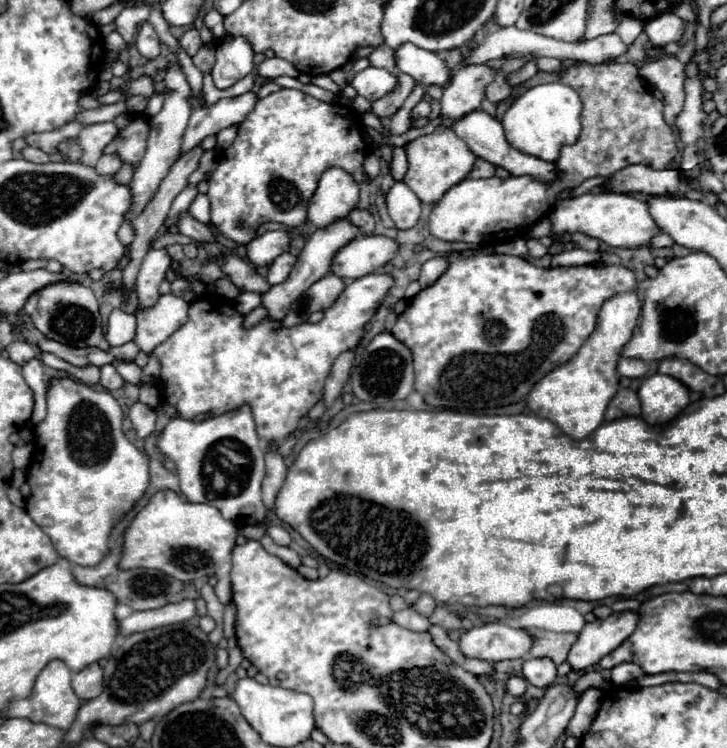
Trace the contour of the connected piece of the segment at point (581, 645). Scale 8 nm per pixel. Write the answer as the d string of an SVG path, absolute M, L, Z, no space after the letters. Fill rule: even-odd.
M617 612L605 620L585 624L585 628L579 632L577 644L573 644L573 648L569 650L567 662L575 672L599 664L599 660L613 652L613 648L617 648L617 644L621 644L621 640L625 640L625 636L629 636L635 626L635 612Z

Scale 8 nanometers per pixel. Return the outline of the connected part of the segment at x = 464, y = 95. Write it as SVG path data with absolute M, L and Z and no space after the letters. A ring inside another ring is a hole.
M487 64L481 66L463 66L457 70L443 90L441 98L441 118L445 126L451 126L453 120L477 110L485 98L485 88L493 82L495 70Z

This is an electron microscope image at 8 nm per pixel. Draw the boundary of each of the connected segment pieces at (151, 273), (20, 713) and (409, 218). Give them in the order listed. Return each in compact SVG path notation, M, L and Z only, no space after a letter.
M149 250L143 264L141 264L141 270L139 270L139 276L137 276L137 284L135 284L135 292L137 292L137 298L139 298L139 304L137 308L143 310L143 308L151 308L157 304L159 300L159 284L161 280L165 278L165 272L169 270L171 266L171 258L167 254L167 250Z
M53 660L37 676L31 696L9 704L3 710L3 714L7 718L27 718L27 720L33 720L33 722L43 722L43 724L49 724L49 726L55 726L55 728L61 728L61 730L69 730L75 716L77 716L79 706L81 706L81 700L77 698L77 694L71 688L71 670L61 660Z
M395 182L387 194L387 210L395 228L407 230L413 228L421 216L421 200L417 200L417 196L403 182Z

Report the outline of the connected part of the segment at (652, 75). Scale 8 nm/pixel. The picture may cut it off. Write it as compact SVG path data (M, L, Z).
M675 56L651 58L639 68L641 78L647 84L653 84L655 88L663 92L663 104L665 104L663 114L665 114L665 120L671 124L671 128L675 128L673 120L677 112L681 112L683 100L685 100L685 92L683 92L685 74L683 72L685 72L683 64Z

